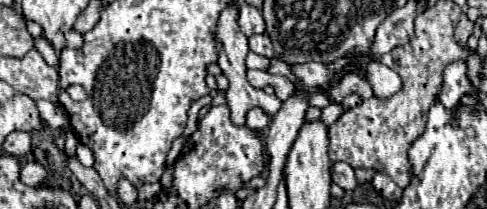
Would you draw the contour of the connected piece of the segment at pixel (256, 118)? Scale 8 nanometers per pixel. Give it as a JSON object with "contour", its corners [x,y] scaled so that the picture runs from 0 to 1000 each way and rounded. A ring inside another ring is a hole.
{"contour":[[[513,517],[505,536],[505,593],[522,622],[538,622],[542,603],[550,603],[550,584],[554,584],[554,555],[538,517]]]}

